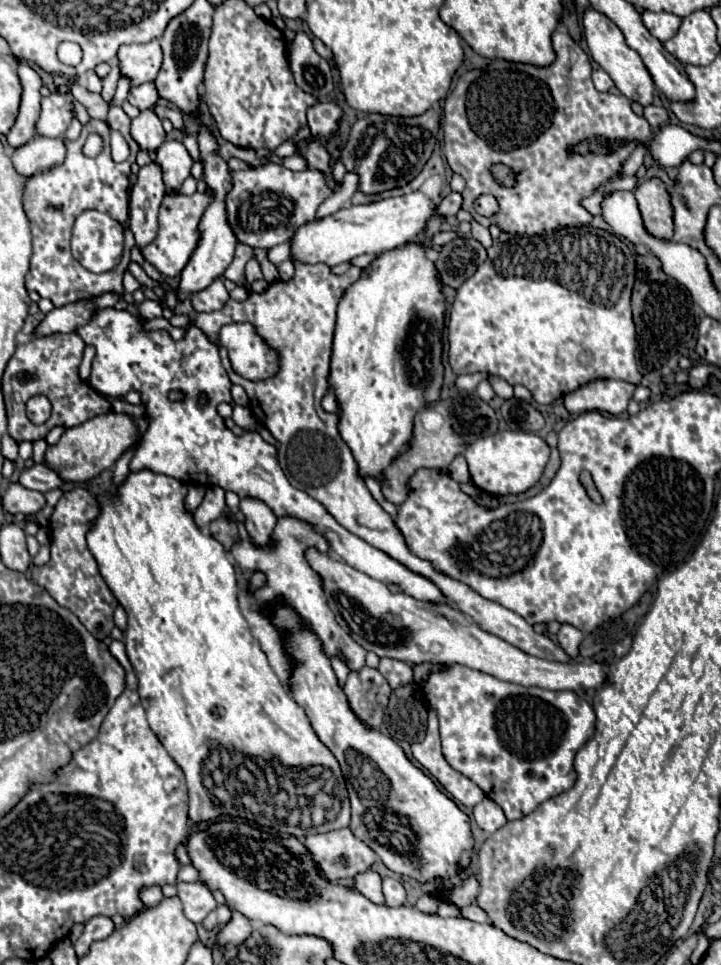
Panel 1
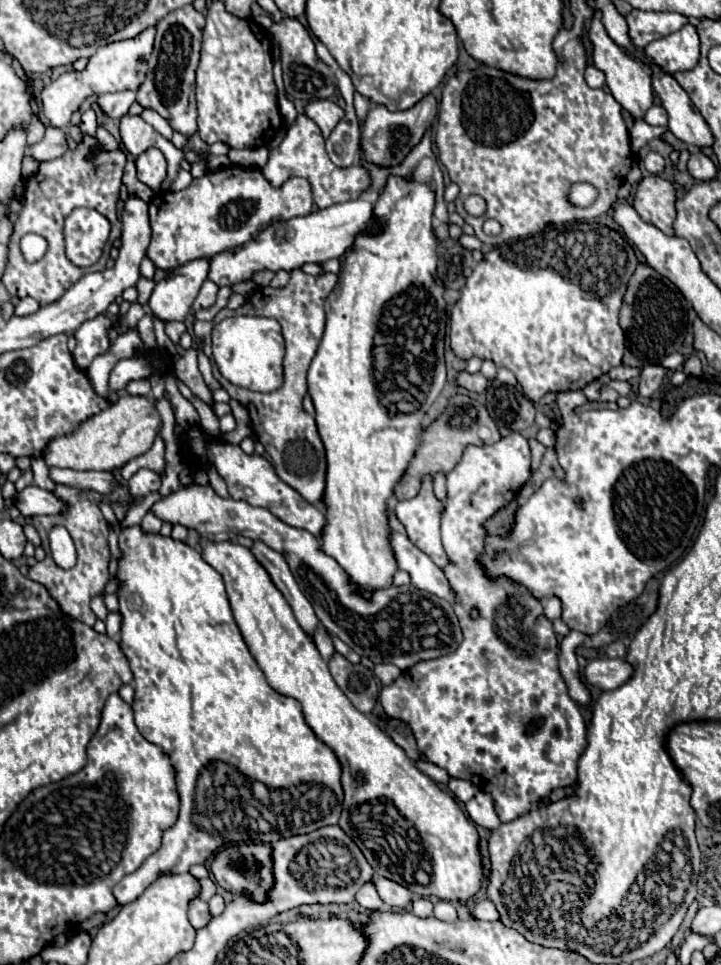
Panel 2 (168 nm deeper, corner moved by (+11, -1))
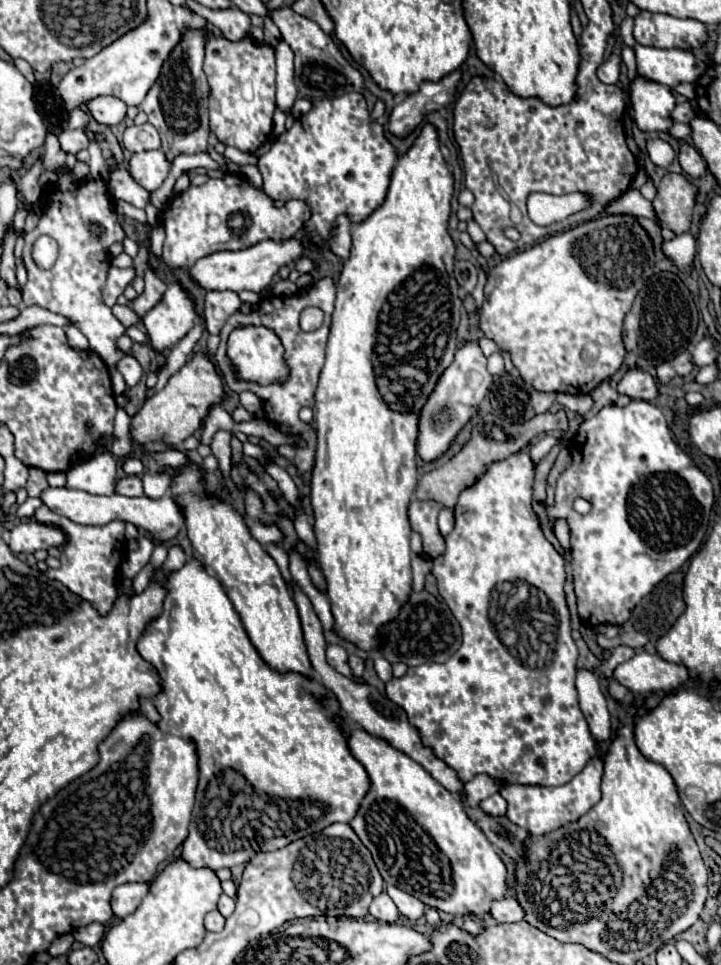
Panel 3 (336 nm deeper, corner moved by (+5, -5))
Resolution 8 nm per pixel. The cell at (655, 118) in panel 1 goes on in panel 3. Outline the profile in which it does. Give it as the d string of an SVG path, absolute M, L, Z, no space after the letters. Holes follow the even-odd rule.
M682 103L682 105L676 105L674 107L674 111L672 111L670 117L672 117L674 123L686 123L688 119L694 117L694 113L692 113L692 109L690 109L688 103Z

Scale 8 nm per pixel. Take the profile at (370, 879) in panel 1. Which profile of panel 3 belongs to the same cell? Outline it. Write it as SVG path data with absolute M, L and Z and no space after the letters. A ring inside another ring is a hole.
M382 891L378 897L374 897L372 905L370 905L370 913L378 919L378 921L384 921L384 923L396 923L396 919L400 917L394 901Z

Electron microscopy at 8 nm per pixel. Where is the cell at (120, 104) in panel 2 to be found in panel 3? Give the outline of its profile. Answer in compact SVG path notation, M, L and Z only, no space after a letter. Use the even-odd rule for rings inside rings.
M96 97L88 103L90 115L102 125L120 125L126 117L126 103L118 97Z

